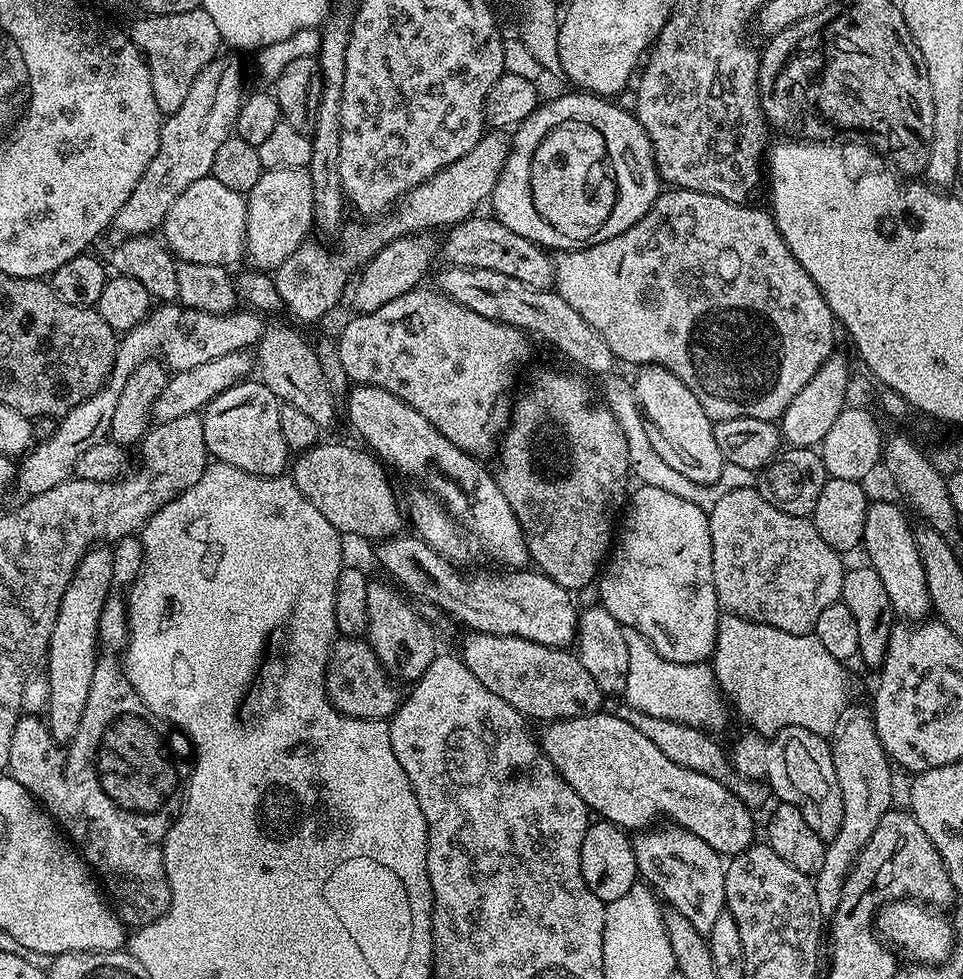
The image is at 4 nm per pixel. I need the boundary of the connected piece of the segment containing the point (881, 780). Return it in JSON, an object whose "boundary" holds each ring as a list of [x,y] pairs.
{"boundary":[[[849,706],[844,709],[836,731],[831,733],[830,747],[835,780],[838,782],[840,827],[836,829],[835,838],[825,845],[822,866],[814,874],[819,912],[826,918],[830,918],[837,909],[842,886],[857,854],[865,848],[874,830],[878,830],[878,822],[882,822],[884,815],[893,807],[892,772],[894,773],[893,765],[884,753],[884,747],[876,733],[872,713],[867,707]]]}

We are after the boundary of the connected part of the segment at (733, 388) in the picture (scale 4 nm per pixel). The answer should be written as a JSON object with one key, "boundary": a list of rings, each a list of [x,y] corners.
{"boundary":[[[689,188],[664,190],[652,204],[651,210],[637,224],[630,226],[630,230],[609,240],[600,240],[589,248],[561,251],[554,260],[554,290],[559,296],[566,298],[566,302],[570,302],[570,306],[574,306],[574,310],[578,310],[578,314],[582,314],[582,318],[586,318],[586,322],[590,322],[590,326],[598,330],[598,334],[602,334],[613,357],[617,361],[625,360],[628,364],[636,364],[635,366],[656,364],[660,368],[670,370],[678,378],[682,378],[686,386],[690,386],[694,398],[702,402],[702,410],[706,410],[706,414],[711,416],[713,421],[739,416],[779,421],[786,406],[794,402],[802,386],[806,386],[806,382],[810,382],[817,370],[834,355],[832,343],[836,340],[838,328],[826,298],[822,298],[822,290],[818,290],[814,278],[810,278],[810,274],[802,270],[798,258],[794,258],[794,254],[790,252],[790,246],[786,246],[771,211],[764,209],[763,212],[760,208],[752,207],[748,204],[735,204],[714,194],[695,192]]]}

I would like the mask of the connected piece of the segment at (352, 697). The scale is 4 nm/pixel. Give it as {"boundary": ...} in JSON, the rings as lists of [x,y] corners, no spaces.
{"boundary":[[[340,638],[332,645],[328,666],[324,670],[324,688],[333,706],[343,716],[359,720],[391,721],[400,708],[402,692],[396,689],[397,681],[380,665],[380,659],[364,638]]]}

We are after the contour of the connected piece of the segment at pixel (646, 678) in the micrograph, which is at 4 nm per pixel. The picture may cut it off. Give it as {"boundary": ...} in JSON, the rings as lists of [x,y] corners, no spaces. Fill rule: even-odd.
{"boundary":[[[625,627],[624,637],[626,650],[630,650],[630,670],[626,670],[622,696],[629,707],[643,714],[703,729],[709,734],[718,734],[716,732],[727,726],[730,708],[711,663],[687,664],[662,658],[637,628]]]}

